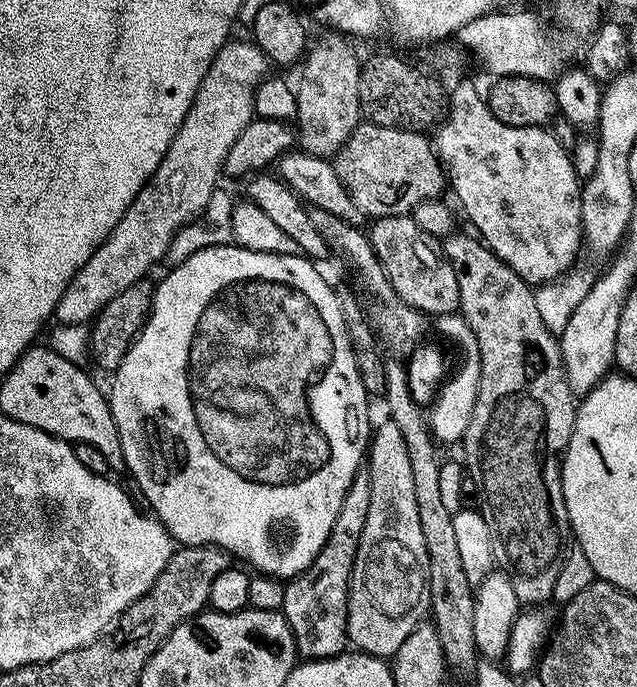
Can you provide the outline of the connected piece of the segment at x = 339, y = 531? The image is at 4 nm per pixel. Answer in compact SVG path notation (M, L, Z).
M361 466L354 474L354 482L350 482L346 490L342 510L338 510L330 537L323 544L318 558L304 572L285 583L281 612L290 622L297 655L301 659L328 659L347 649L349 586L362 531L366 526L366 518L370 515L371 485L371 471Z

